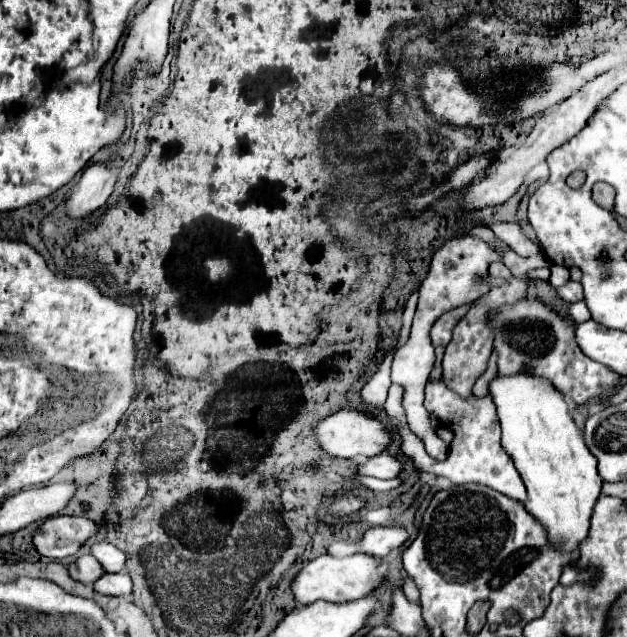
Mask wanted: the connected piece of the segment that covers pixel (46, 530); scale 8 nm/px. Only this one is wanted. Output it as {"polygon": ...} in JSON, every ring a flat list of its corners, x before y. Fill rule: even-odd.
{"polygon":[[56,515,48,517,34,531,34,547,40,555,50,559,64,559,74,555,80,545,100,529,100,523,86,517]]}

